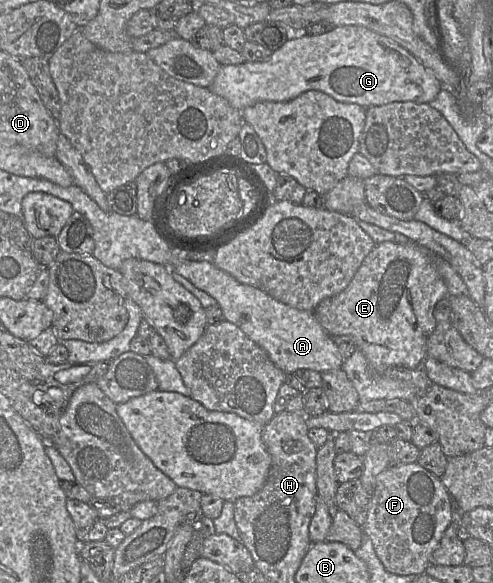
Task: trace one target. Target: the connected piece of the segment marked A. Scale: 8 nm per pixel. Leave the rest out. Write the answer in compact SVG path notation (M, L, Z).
M185 260L170 268L212 296L221 308L225 320L240 328L286 374L300 369L319 373L342 369L346 359L332 337L320 325L314 311L299 310L281 303L256 287L240 283L208 261Z

